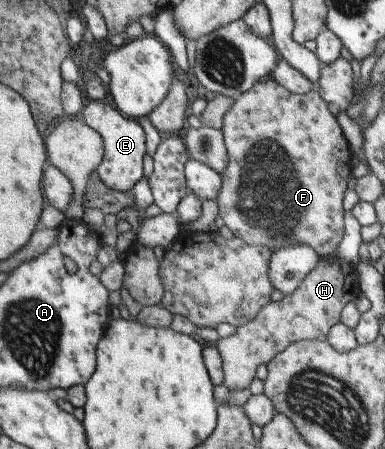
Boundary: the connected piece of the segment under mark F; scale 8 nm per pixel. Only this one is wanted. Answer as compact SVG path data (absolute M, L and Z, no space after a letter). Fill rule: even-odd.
M276 80L274 81L261 81L256 83L252 89L249 89L246 93L243 93L239 98L236 99L236 105L226 113L226 117L224 118L224 127L223 132L225 135L226 145L230 155L230 165L226 167L226 171L224 171L223 175L223 190L220 191L219 198L217 199L219 213L223 223L234 233L234 235L242 238L246 243L250 245L266 245L273 252L278 251L278 249L282 249L282 247L288 247L288 245L296 245L296 243L300 243L300 245L308 245L308 247L312 247L312 251L316 252L316 255L319 257L332 255L332 251L340 251L340 241L344 239L344 226L343 226L343 215L344 211L342 211L342 195L344 195L344 189L346 189L346 183L348 183L348 177L350 177L350 169L348 167L344 167L344 163L348 163L348 145L346 145L346 141L344 141L344 137L342 137L342 133L340 133L340 127L338 127L338 123L336 123L336 119L332 117L331 109L328 108L327 103L322 101L322 97L319 95L319 92L316 88L310 90L308 93L298 95L288 91L288 88L282 87L280 83ZM322 151L322 155L324 155L324 151L326 151L326 155L328 155L328 161L330 161L330 157L332 157L332 161L340 161L340 167L344 167L344 169L302 169L302 167L306 167L306 163L304 163L304 155L314 155L314 157L318 157L318 153Z

